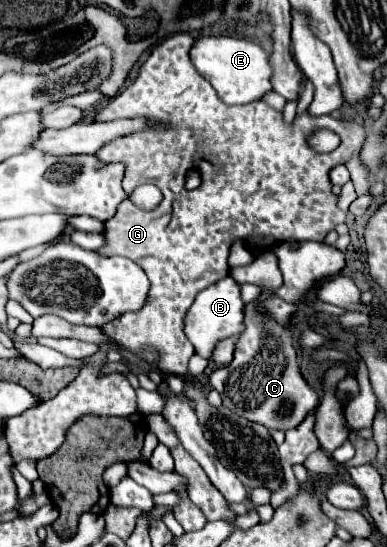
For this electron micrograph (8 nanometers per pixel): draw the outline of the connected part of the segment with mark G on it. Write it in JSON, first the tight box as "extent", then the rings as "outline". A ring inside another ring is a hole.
{"extent":[96,32,366,374],"outline":[[[178,32],[178,34],[172,34],[172,36],[164,38],[158,46],[154,46],[154,50],[152,50],[152,54],[148,56],[148,60],[140,66],[138,78],[136,78],[124,92],[116,94],[116,96],[100,110],[100,114],[96,116],[98,122],[108,122],[108,120],[116,120],[116,118],[138,118],[138,116],[148,116],[148,118],[158,118],[158,120],[170,122],[170,126],[174,126],[174,128],[168,128],[168,130],[146,130],[146,132],[140,132],[140,134],[132,134],[132,136],[128,136],[128,138],[118,138],[118,140],[106,144],[100,152],[96,152],[96,156],[98,156],[102,162],[124,162],[124,164],[126,164],[126,176],[124,176],[122,186],[124,186],[124,192],[126,192],[128,196],[130,196],[130,194],[134,192],[134,188],[140,186],[140,184],[154,184],[154,186],[160,188],[160,192],[162,192],[162,196],[164,196],[162,202],[160,202],[154,210],[142,210],[142,208],[134,206],[130,198],[122,200],[122,204],[118,206],[116,216],[110,218],[110,220],[106,222],[106,228],[104,228],[104,236],[106,236],[106,242],[108,242],[108,244],[106,244],[104,248],[100,248],[98,252],[104,254],[104,256],[116,256],[116,254],[118,254],[118,256],[130,258],[132,262],[136,262],[136,264],[148,274],[148,280],[150,280],[150,284],[152,284],[146,306],[144,306],[140,312],[126,312],[126,314],[122,314],[122,316],[118,316],[116,320],[108,322],[108,324],[104,326],[104,332],[110,334],[110,336],[120,336],[120,344],[126,344],[126,346],[130,348],[130,351],[137,357],[144,360],[153,368],[157,368],[168,374],[188,374],[188,360],[194,356],[194,346],[190,344],[190,340],[188,340],[186,334],[184,334],[184,316],[186,316],[188,308],[192,306],[192,302],[194,302],[194,298],[196,298],[196,294],[198,294],[200,290],[204,290],[204,288],[216,284],[218,280],[222,280],[222,278],[226,278],[226,276],[230,274],[228,250],[230,250],[230,246],[232,246],[232,242],[234,242],[236,238],[246,240],[248,246],[254,246],[258,252],[262,252],[262,250],[270,248],[272,244],[278,244],[278,242],[284,242],[284,240],[324,240],[326,234],[328,234],[330,230],[334,230],[338,224],[342,224],[342,222],[346,220],[346,212],[338,208],[338,196],[332,192],[332,184],[330,184],[328,172],[330,172],[336,164],[344,164],[356,150],[360,150],[362,144],[364,144],[364,136],[366,136],[364,128],[358,126],[356,122],[338,122],[338,120],[332,118],[332,116],[310,118],[306,112],[304,112],[302,116],[298,116],[298,118],[294,120],[294,124],[288,126],[288,124],[282,120],[282,114],[276,112],[274,108],[270,108],[270,106],[268,106],[266,102],[262,102],[262,100],[252,102],[252,104],[248,104],[248,106],[228,106],[228,104],[224,104],[224,102],[216,96],[216,90],[212,88],[212,84],[210,84],[208,80],[204,80],[204,78],[198,74],[198,70],[192,66],[190,50],[192,50],[192,42],[194,42],[194,40],[196,40],[196,38],[194,38],[190,32]],[[318,128],[326,128],[326,130],[336,132],[336,134],[340,136],[340,140],[342,140],[340,146],[338,146],[336,150],[332,150],[332,152],[326,152],[326,154],[320,154],[320,152],[312,150],[310,144],[308,144],[308,136],[310,136],[314,130],[318,130]],[[190,168],[198,168],[198,172],[202,174],[202,186],[200,186],[198,190],[192,190],[192,192],[184,188],[184,178],[186,178],[186,172],[188,172]]]}

